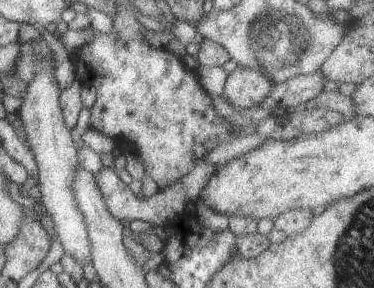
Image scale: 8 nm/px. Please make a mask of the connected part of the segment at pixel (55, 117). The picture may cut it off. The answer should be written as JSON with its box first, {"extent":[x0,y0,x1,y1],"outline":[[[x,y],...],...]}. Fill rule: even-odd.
{"extent":[19,68,92,267],"outline":[[[42,68],[40,72],[34,74],[34,78],[27,84],[26,95],[19,115],[24,126],[25,139],[32,148],[32,154],[36,158],[38,166],[37,185],[41,192],[40,201],[54,222],[56,236],[60,244],[64,247],[64,252],[72,256],[83,267],[92,262],[92,252],[90,252],[90,236],[88,228],[84,222],[84,214],[80,214],[76,206],[76,198],[72,192],[72,182],[74,182],[74,172],[78,168],[78,150],[72,140],[71,129],[66,126],[64,116],[62,116],[62,106],[60,106],[60,88],[56,86],[55,70]]]}

